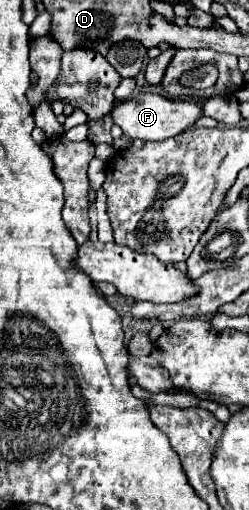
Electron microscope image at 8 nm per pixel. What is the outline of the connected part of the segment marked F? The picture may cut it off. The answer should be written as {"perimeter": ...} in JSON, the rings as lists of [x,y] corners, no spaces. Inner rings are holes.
{"perimeter":[[[137,94],[131,100],[125,102],[115,102],[115,108],[111,112],[113,122],[121,126],[123,134],[129,138],[139,138],[139,140],[167,140],[173,138],[187,128],[193,128],[195,122],[203,116],[203,104],[191,102],[191,100],[169,100],[161,94]]]}

